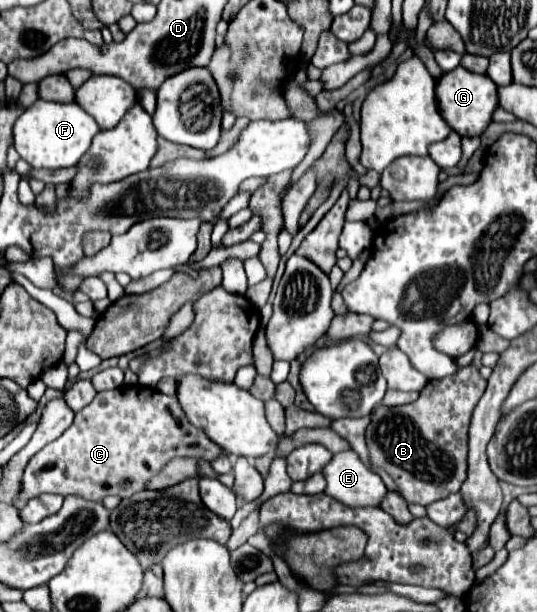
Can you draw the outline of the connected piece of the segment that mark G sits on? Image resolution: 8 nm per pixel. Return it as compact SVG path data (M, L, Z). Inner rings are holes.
M458 66L452 72L444 72L436 80L436 98L438 98L440 112L444 120L448 122L448 126L456 134L472 138L472 136L480 136L492 122L492 114L498 108L498 86L494 86L494 82L490 82L488 76L474 74Z

